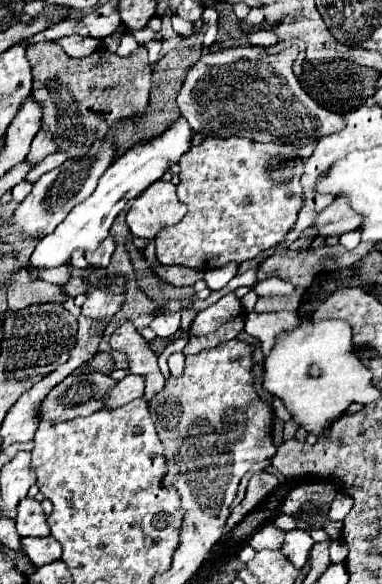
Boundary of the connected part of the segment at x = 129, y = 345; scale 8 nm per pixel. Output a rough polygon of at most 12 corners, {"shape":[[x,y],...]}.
{"shape":[[133,322],[111,334],[129,372],[145,374],[145,400],[165,388],[157,356]]}

